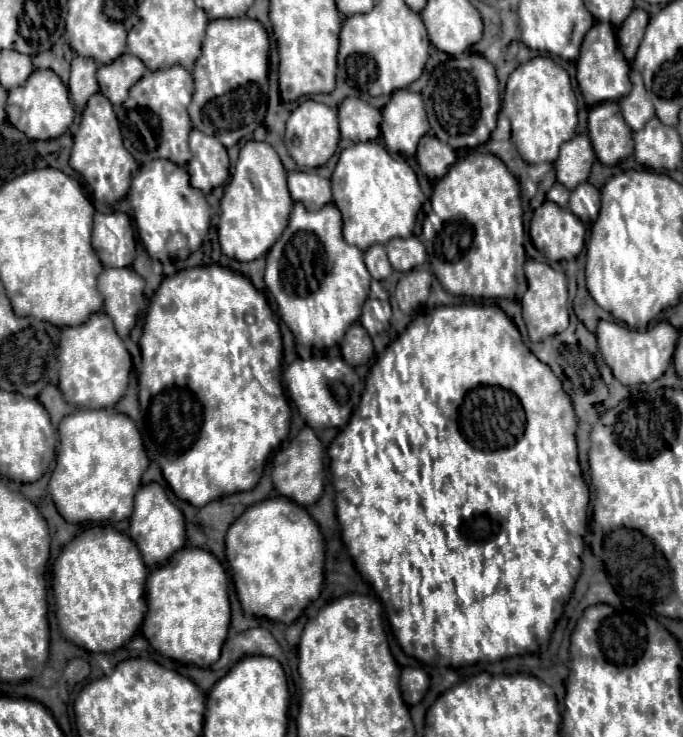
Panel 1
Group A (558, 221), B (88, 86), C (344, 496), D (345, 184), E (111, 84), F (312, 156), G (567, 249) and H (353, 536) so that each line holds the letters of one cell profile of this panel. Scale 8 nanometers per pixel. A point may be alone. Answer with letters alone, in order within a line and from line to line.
A G
B
C H
D
E
F

